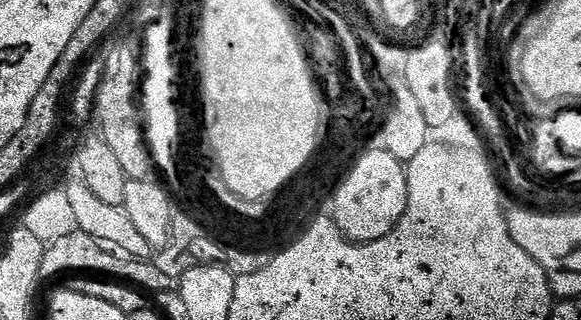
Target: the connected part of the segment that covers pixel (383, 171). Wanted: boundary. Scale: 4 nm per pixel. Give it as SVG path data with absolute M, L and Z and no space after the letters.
M364 149L355 159L355 165L335 187L330 199L330 217L351 242L381 240L399 223L407 207L408 167L385 149L371 149Z

